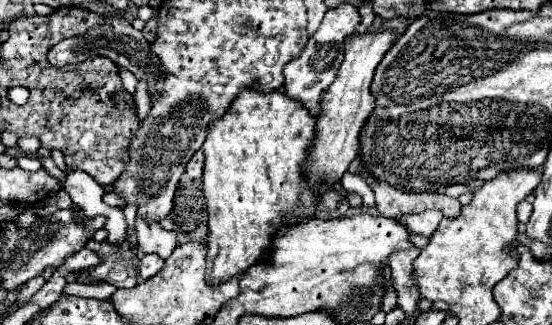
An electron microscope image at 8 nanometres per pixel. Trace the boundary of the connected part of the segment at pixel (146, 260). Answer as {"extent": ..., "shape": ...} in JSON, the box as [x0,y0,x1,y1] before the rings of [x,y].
{"extent":[138,253,164,281],"shape":[[[154,253],[142,255],[140,265],[138,265],[138,275],[140,275],[140,279],[146,281],[146,279],[154,277],[162,267],[164,267],[164,259],[162,259],[162,257],[158,257],[158,255],[154,255]]]}

